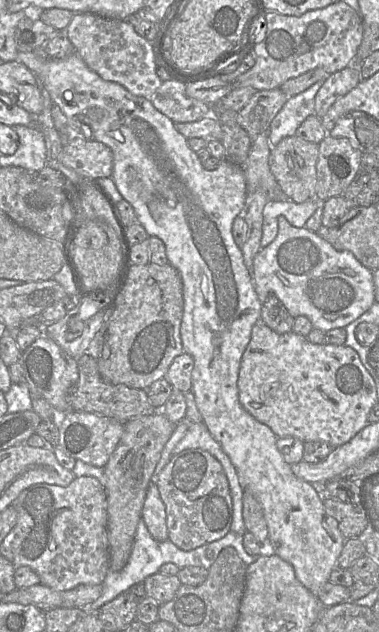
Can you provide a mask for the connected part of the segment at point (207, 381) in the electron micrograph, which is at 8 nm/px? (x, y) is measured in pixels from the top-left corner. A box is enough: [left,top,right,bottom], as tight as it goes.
[17,47,345,596]

